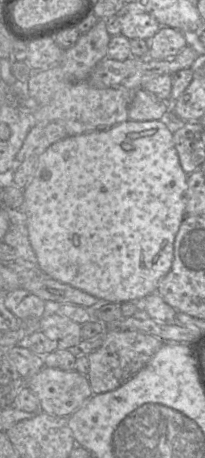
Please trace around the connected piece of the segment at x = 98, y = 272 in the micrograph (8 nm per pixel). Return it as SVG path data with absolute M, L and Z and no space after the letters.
M165 120L125 121L105 130L67 136L38 156L38 165L29 185L23 190L29 241L41 271L52 279L80 289L110 303L135 302L155 293L160 280L171 268L174 239L186 213L185 192L188 174L183 170L173 141L174 128Z

